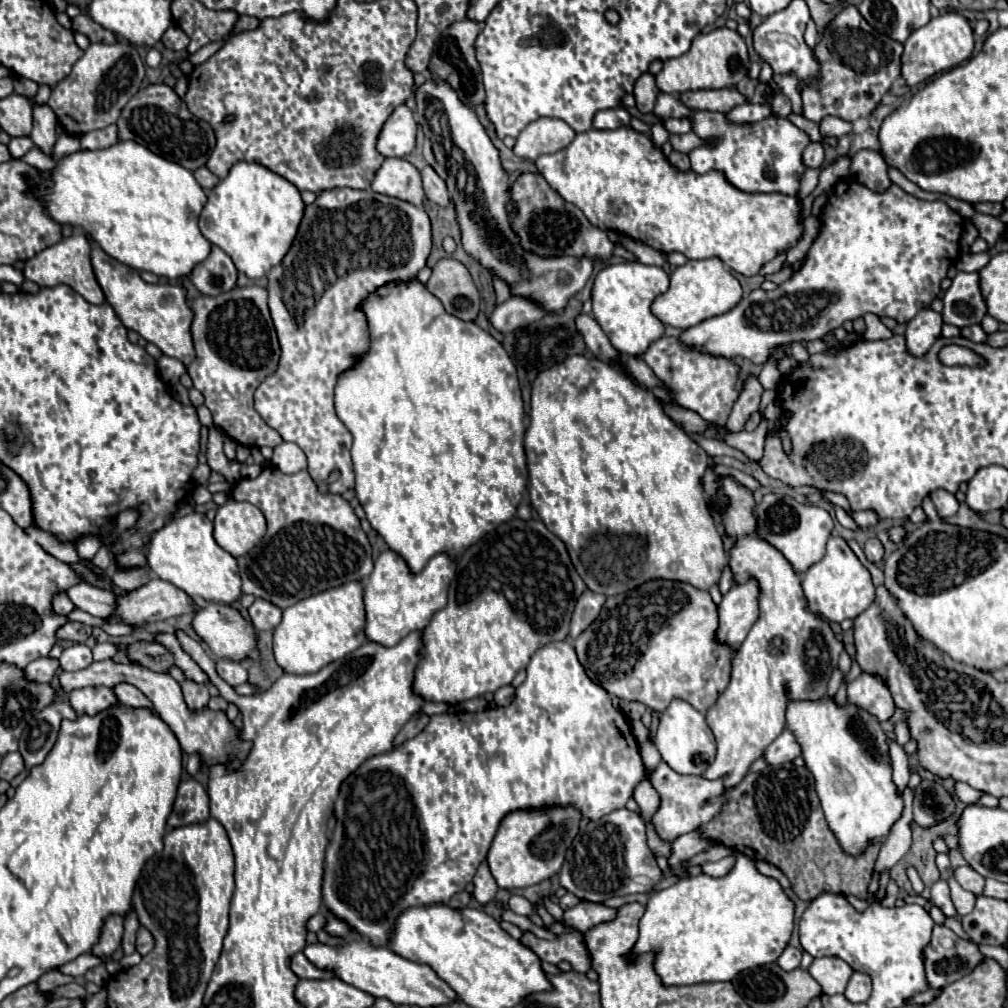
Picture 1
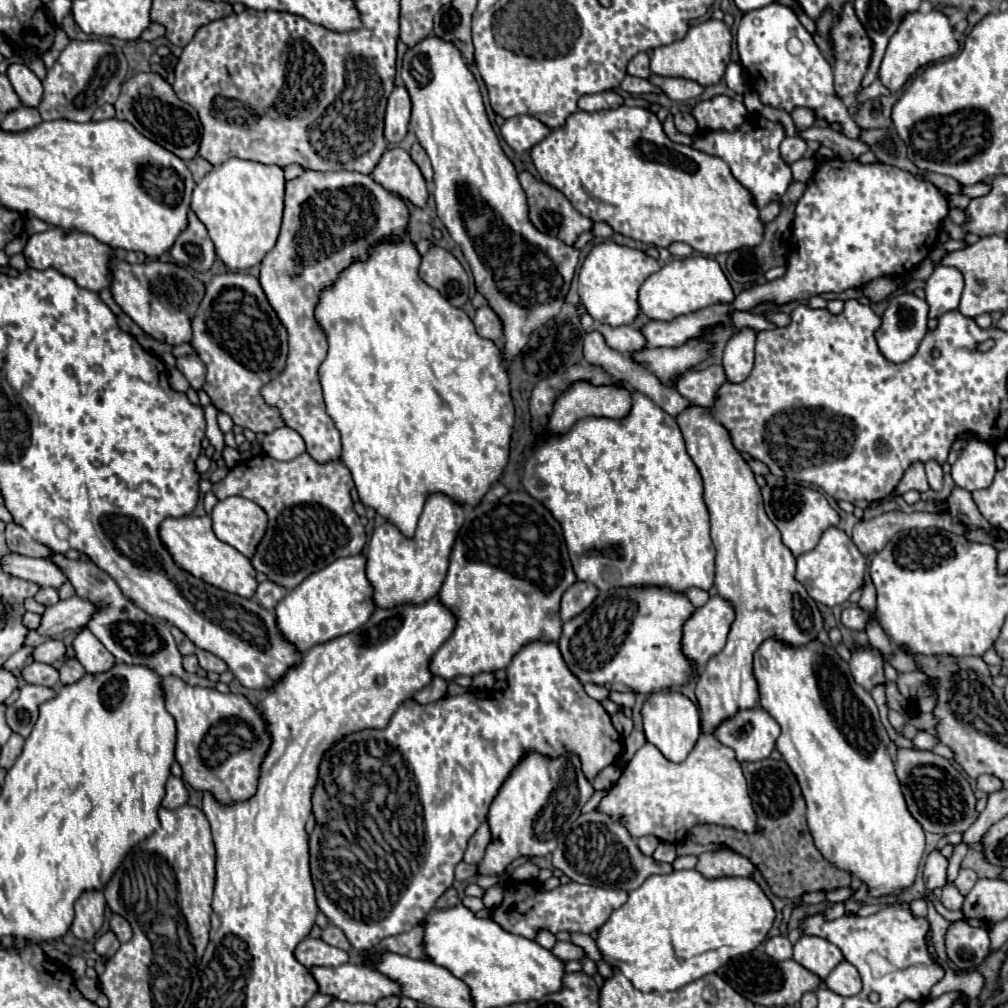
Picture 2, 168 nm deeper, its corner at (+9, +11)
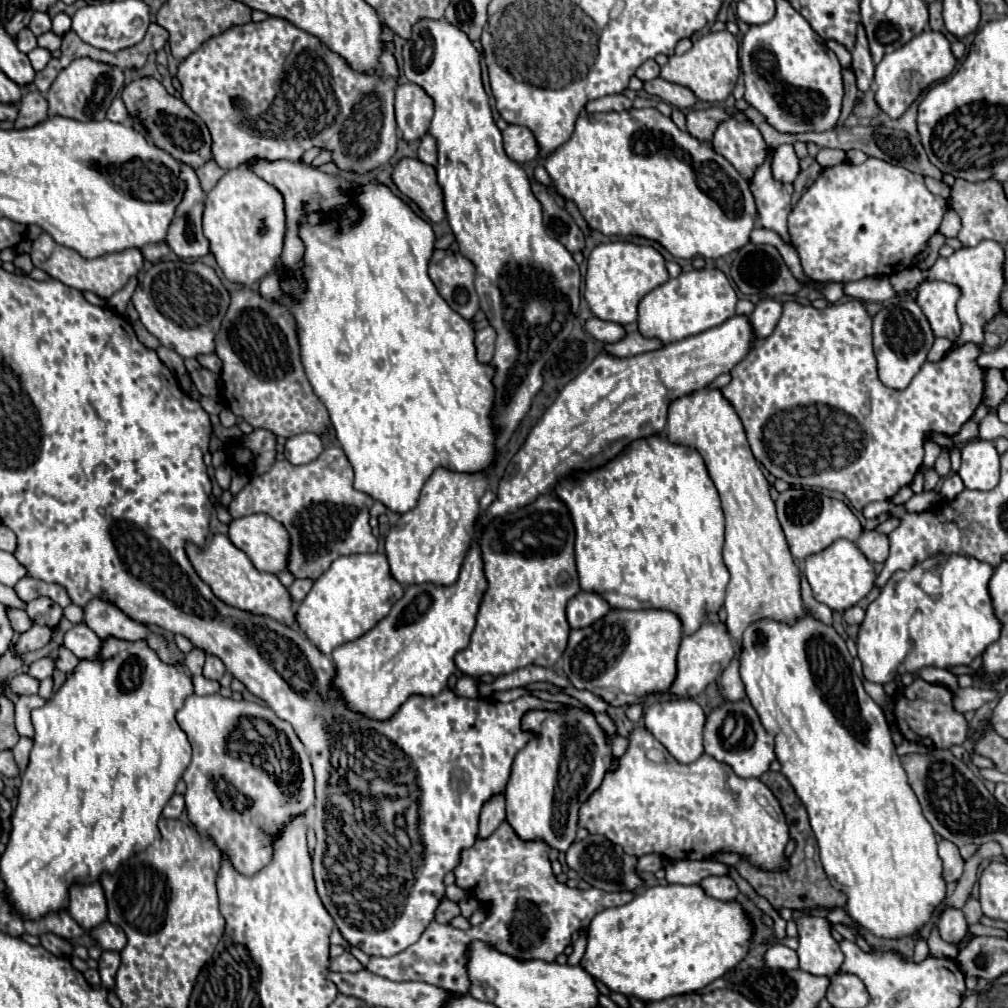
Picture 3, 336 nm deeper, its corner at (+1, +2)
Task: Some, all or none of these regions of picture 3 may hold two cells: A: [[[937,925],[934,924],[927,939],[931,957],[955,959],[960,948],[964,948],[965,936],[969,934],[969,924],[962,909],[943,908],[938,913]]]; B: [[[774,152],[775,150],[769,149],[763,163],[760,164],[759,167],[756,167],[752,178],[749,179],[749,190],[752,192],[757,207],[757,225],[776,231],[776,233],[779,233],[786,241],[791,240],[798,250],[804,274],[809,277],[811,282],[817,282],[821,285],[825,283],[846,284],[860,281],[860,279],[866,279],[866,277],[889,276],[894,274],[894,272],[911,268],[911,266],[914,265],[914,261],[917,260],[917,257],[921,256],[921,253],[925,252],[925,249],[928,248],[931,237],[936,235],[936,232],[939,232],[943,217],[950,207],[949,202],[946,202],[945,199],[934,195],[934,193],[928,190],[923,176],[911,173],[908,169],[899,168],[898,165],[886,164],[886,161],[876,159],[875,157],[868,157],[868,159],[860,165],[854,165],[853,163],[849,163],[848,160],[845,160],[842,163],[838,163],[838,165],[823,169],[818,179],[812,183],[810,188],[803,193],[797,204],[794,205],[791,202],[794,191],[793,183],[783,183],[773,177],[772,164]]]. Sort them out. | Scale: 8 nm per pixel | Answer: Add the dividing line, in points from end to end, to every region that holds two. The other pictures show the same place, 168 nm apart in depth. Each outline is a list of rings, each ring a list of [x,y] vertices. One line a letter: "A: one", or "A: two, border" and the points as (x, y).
A: two, border (937, 925), (939, 934), (946, 941), (957, 943), (961, 947)
B: two, border (794, 205), (786, 219), (786, 228), (790, 239)

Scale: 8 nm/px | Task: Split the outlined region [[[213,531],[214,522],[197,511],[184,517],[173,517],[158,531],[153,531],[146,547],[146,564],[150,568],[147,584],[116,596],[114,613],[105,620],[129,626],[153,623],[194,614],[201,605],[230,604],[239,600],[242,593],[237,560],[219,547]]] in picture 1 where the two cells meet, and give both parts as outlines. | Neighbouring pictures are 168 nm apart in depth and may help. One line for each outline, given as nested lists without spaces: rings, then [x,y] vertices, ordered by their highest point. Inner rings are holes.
[[[197,511],[189,513],[184,517],[173,517],[158,531],[153,531],[150,535],[146,547],[146,564],[160,579],[173,583],[179,590],[188,593],[193,600],[200,605],[211,603],[230,604],[241,598],[241,578],[237,568],[237,560],[233,555],[227,553],[225,549],[219,547],[213,537],[214,522],[210,521],[205,514]]]
[[[150,572],[149,580],[143,587],[116,596],[114,613],[110,617],[105,617],[105,620],[112,624],[123,622],[129,626],[153,623],[163,619],[182,616],[183,614],[194,614],[200,606],[188,593],[179,590],[179,587],[173,585],[173,583],[168,583],[168,581],[160,579],[159,576]]]

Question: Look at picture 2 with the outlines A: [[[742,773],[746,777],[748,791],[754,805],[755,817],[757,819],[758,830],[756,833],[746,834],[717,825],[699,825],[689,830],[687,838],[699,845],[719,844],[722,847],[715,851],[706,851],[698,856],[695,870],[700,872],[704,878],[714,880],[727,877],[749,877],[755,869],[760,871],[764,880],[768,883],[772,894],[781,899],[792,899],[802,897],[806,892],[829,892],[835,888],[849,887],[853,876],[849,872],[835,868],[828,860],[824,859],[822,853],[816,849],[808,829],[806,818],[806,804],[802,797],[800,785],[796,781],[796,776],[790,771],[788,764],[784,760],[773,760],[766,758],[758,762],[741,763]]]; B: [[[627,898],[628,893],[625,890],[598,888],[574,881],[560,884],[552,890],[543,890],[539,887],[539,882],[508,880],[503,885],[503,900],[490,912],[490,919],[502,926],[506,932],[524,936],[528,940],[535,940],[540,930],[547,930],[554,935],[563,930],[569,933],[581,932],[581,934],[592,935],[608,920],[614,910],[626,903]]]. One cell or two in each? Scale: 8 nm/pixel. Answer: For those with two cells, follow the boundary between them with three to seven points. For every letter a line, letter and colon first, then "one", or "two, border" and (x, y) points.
A: two, border (722, 847), (728, 847), (743, 855), (755, 868)
B: one

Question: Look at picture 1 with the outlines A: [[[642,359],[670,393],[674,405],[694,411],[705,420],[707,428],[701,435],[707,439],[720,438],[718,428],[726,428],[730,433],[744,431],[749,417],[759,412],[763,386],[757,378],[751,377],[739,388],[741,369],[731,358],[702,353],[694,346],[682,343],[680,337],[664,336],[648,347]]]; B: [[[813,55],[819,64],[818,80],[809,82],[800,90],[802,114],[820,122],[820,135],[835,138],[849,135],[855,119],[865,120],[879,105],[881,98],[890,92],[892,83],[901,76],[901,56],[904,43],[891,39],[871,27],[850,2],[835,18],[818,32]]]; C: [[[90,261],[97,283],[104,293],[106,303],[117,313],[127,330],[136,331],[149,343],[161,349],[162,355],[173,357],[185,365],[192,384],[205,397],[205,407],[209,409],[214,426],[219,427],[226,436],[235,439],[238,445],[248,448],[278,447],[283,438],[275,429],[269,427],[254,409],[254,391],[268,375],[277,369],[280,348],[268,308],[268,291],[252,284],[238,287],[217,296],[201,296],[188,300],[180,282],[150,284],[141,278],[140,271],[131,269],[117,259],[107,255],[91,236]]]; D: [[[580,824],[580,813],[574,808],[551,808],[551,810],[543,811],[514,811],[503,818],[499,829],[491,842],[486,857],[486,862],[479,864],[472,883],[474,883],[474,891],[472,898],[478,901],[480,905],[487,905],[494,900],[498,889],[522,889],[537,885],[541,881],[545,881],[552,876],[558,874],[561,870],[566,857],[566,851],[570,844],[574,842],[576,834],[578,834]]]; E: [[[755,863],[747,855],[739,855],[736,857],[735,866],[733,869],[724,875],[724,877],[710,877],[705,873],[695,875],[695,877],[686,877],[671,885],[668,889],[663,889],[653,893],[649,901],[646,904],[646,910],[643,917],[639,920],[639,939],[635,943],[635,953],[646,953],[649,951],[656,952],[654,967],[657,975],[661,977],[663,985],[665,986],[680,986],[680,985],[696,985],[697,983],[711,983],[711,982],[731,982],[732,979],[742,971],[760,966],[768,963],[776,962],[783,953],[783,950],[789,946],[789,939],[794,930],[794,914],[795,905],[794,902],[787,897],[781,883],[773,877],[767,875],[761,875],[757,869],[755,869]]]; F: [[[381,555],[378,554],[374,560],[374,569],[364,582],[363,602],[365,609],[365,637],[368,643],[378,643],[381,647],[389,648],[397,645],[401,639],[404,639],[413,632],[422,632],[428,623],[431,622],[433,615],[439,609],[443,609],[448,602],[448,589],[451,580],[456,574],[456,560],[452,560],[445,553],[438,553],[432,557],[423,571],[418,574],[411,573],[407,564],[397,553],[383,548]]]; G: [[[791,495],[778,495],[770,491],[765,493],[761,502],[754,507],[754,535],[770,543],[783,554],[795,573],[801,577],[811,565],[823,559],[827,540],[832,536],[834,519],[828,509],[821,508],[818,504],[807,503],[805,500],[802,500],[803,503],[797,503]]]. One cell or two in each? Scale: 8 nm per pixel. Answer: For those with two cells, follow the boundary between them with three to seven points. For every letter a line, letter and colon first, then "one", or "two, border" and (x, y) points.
A: two, border (740, 388), (738, 397), (734, 401), (727, 420), (723, 425), (724, 427)
B: two, border (820, 122), (828, 114), (831, 114), (854, 123)
C: two, border (188, 300), (187, 304), (191, 312), (189, 329), (195, 352), (188, 368)
D: two, border (486, 861), (490, 874), (499, 888)
E: one
F: one
G: one

